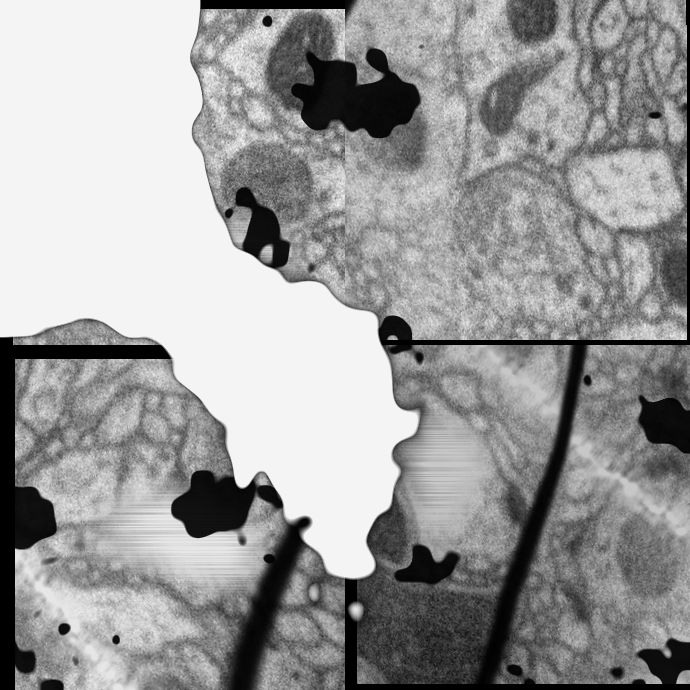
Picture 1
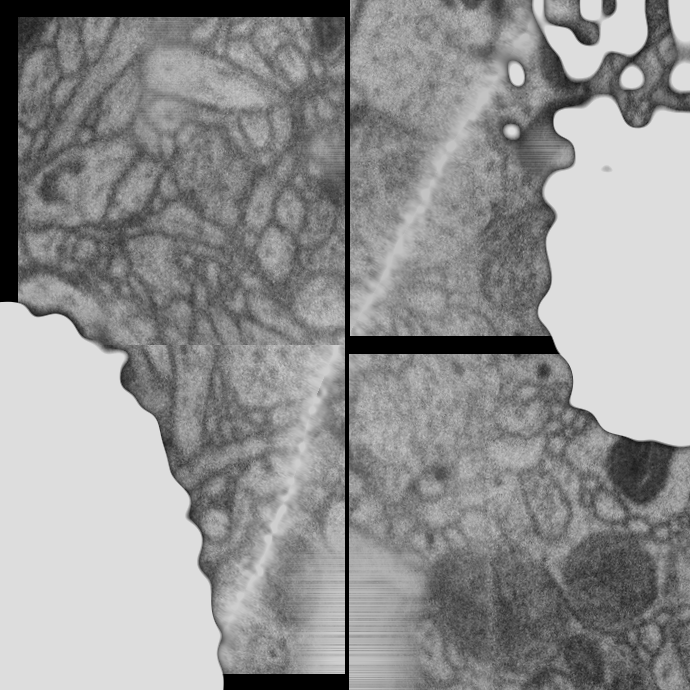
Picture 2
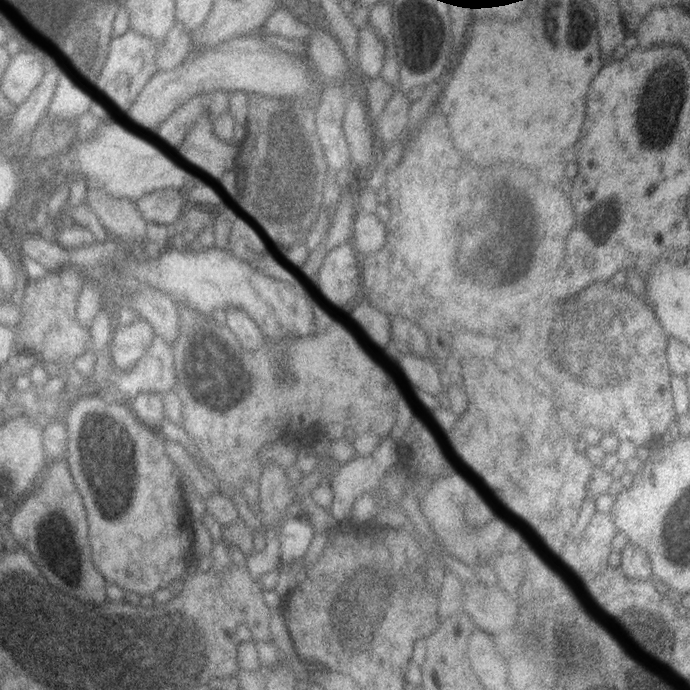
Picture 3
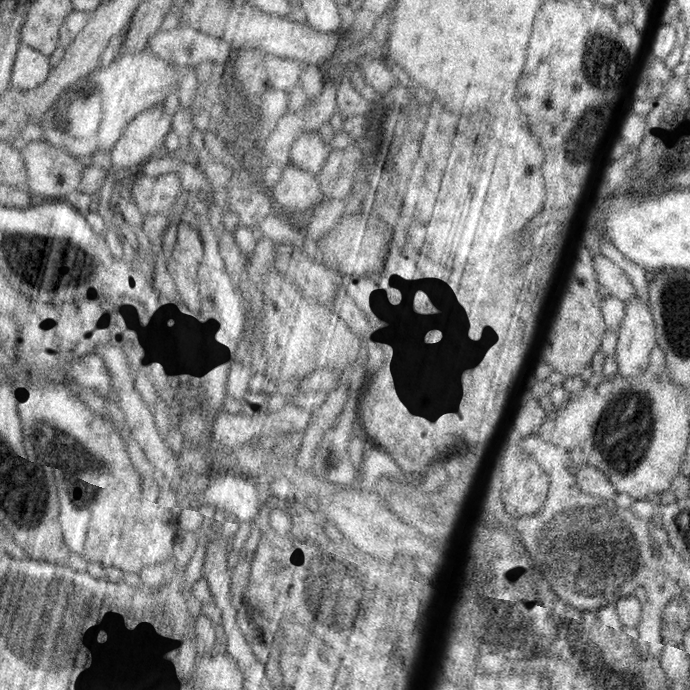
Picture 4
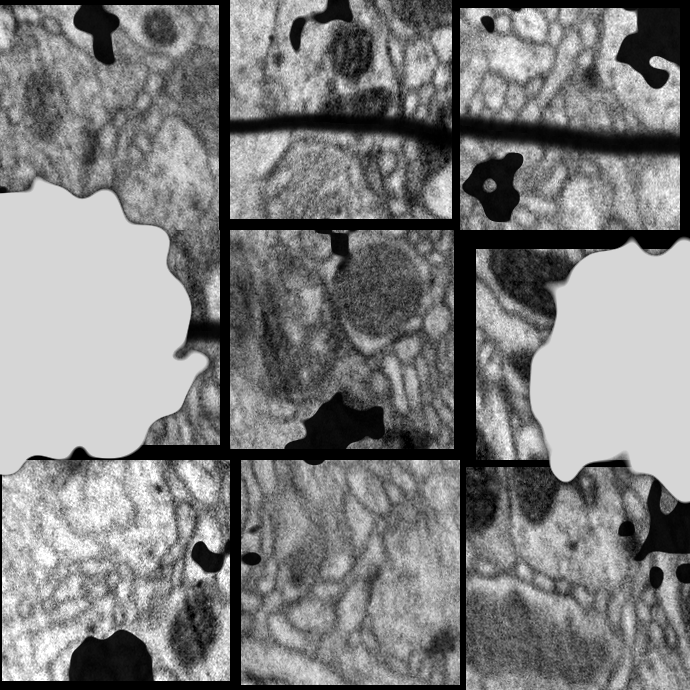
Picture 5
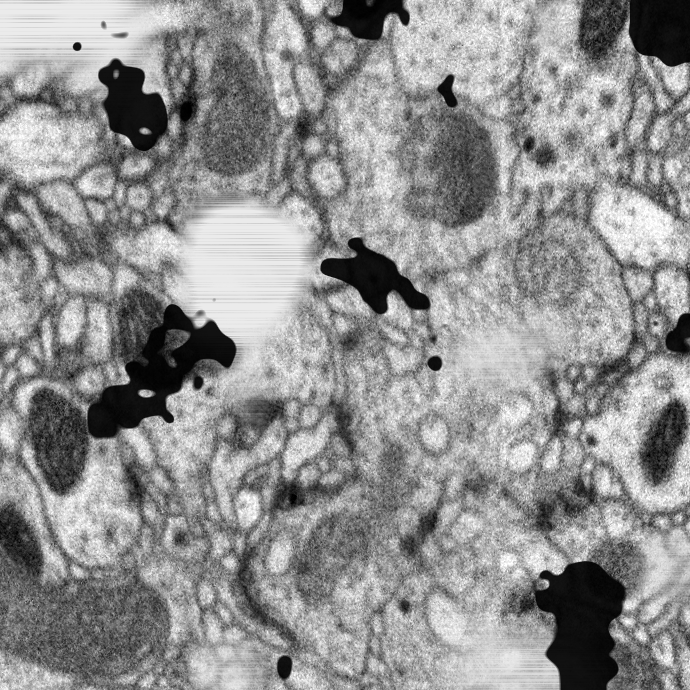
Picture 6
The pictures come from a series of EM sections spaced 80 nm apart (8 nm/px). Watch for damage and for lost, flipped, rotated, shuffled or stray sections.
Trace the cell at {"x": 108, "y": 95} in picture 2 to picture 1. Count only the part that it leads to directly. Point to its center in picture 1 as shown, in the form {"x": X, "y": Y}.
{"x": 122, "y": 420}

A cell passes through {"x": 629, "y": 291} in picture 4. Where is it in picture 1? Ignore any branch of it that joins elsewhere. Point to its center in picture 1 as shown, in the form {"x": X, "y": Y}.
{"x": 599, "y": 240}

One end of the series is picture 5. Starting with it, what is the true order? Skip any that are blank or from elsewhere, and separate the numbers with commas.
5, 4, 2, 1, 3, 6

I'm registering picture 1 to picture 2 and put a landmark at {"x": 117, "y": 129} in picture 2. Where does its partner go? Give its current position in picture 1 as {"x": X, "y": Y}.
{"x": 125, "y": 425}

